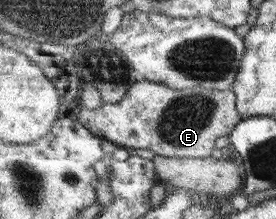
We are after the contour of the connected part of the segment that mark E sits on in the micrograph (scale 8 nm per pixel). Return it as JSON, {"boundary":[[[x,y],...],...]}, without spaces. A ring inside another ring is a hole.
{"boundary":[[[143,80],[132,84],[118,103],[105,103],[100,109],[82,106],[78,120],[90,131],[122,148],[148,149],[164,157],[208,159],[216,149],[218,137],[229,136],[243,119],[236,111],[236,95],[232,88],[174,89]]]}

